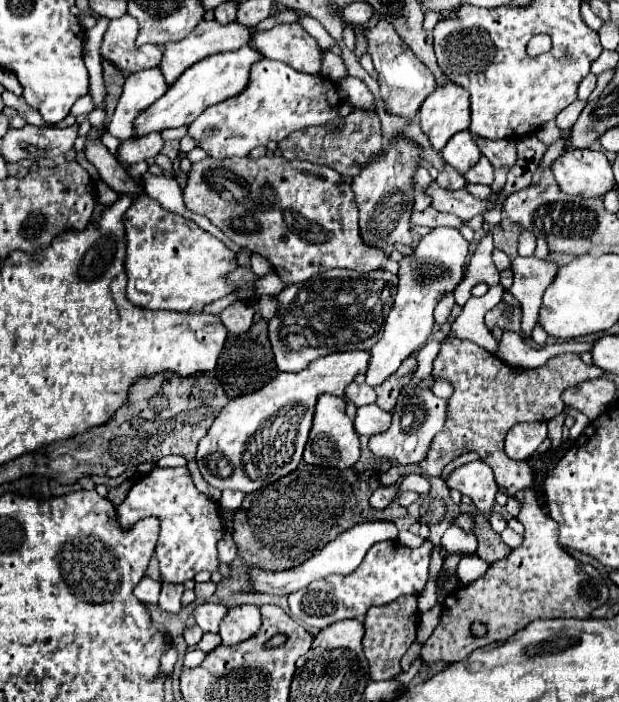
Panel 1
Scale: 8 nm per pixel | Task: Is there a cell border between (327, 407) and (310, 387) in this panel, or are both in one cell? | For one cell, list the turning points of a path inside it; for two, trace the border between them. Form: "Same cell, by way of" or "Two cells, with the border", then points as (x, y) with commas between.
Two cells, with the border (303, 461), (303, 453), (306, 444), (309, 440), (310, 432), (312, 431), (317, 399), (322, 394), (331, 394), (332, 396), (337, 396), (345, 399)

